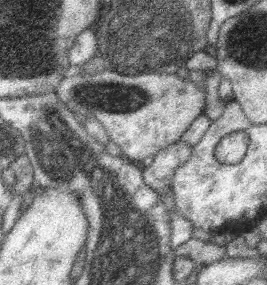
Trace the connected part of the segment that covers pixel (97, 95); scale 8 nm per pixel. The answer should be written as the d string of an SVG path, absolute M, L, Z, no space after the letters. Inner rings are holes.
M103 71L85 77L75 75L61 81L61 87L55 91L63 105L79 119L99 119L107 127L111 141L121 149L121 155L139 165L143 159L151 155L157 157L163 149L179 143L205 107L203 89L189 79L185 81L169 73L141 73L129 77L117 71Z

